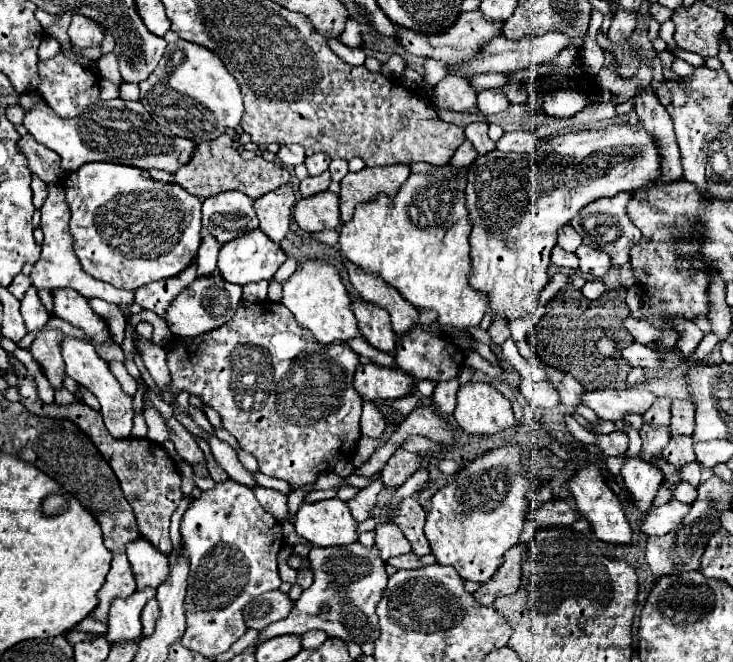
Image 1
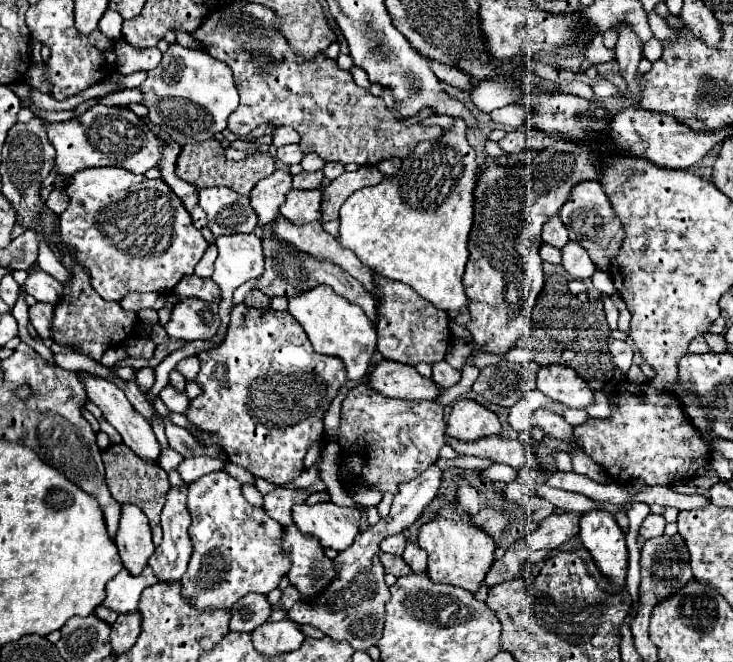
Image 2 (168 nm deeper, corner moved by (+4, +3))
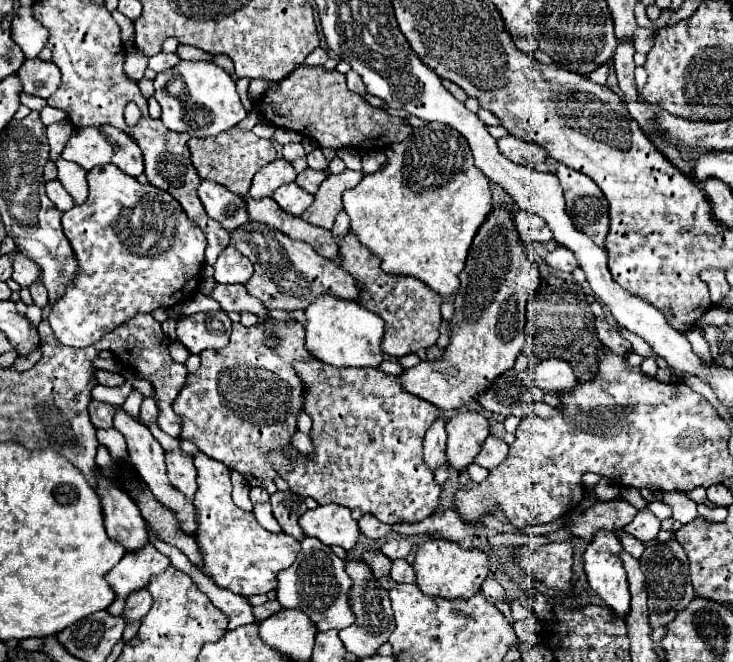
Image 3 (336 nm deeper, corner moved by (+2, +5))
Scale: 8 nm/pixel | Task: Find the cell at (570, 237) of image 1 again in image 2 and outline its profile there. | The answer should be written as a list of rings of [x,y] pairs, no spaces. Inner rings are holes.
[[[553,217],[543,225],[543,241],[557,247],[557,249],[563,249],[567,245],[569,231],[565,229],[565,225],[559,217]]]

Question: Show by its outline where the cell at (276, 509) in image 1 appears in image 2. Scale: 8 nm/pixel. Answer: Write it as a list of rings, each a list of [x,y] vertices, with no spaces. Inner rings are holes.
[[[317,481],[313,483],[309,489],[305,491],[293,491],[293,489],[285,489],[285,487],[279,487],[267,495],[263,495],[263,509],[265,513],[269,513],[271,519],[275,519],[277,523],[281,523],[283,527],[289,527],[293,523],[291,519],[291,507],[297,505],[297,503],[303,503],[305,497],[313,491],[325,491],[325,481]]]

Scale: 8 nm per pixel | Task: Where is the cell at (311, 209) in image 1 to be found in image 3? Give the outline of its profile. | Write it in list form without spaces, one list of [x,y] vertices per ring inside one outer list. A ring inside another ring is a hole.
[[[287,183],[287,185],[279,187],[279,189],[275,189],[271,197],[277,201],[277,205],[285,213],[291,213],[295,217],[299,217],[307,209],[307,205],[313,203],[313,195],[309,195],[307,191],[303,191],[295,183]]]

